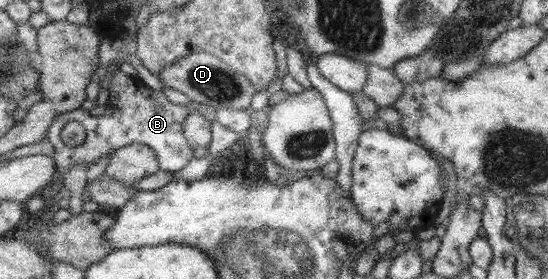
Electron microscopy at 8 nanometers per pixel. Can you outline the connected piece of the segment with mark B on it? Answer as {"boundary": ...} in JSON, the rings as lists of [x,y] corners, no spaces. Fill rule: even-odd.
{"boundary":[[[120,70],[113,75],[108,91],[109,97],[105,105],[106,111],[102,114],[102,116],[92,117],[88,111],[78,108],[74,111],[63,113],[55,118],[53,125],[48,131],[47,139],[50,141],[50,144],[55,147],[55,155],[53,159],[55,160],[58,173],[63,173],[65,177],[67,173],[70,173],[70,171],[73,168],[76,168],[76,166],[92,165],[106,154],[110,154],[110,152],[114,152],[114,150],[116,152],[121,148],[133,144],[150,146],[150,148],[158,154],[158,162],[160,163],[160,167],[165,171],[174,173],[185,169],[186,165],[189,165],[190,161],[194,159],[194,149],[190,147],[189,141],[185,137],[185,130],[183,129],[186,118],[190,116],[190,109],[188,109],[188,107],[172,103],[172,101],[164,95],[162,90],[151,89],[150,87],[144,85],[138,77],[128,76]],[[71,121],[81,122],[87,134],[84,142],[77,147],[68,147],[68,145],[60,139],[60,133],[62,133],[64,125]]]}

